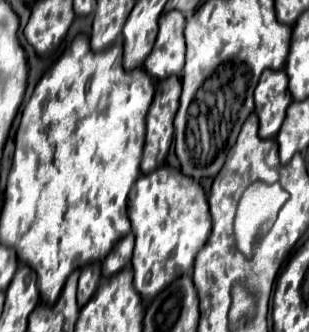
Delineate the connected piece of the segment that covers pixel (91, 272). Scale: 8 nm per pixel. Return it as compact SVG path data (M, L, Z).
M99 262L89 264L89 266L85 266L85 268L81 270L79 288L77 288L77 302L79 302L81 308L89 302L89 298L91 298L93 292L97 290L99 278L101 278L101 266L99 266Z

